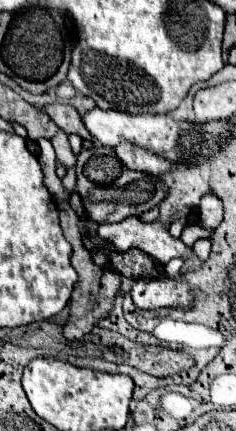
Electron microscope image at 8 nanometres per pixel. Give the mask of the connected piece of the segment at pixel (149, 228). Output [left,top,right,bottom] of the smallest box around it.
[98,216,194,264]

